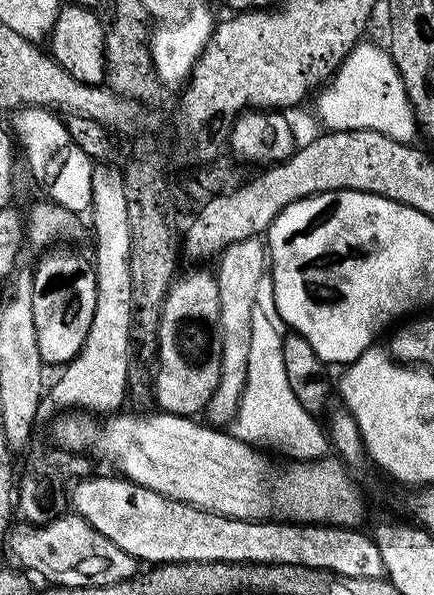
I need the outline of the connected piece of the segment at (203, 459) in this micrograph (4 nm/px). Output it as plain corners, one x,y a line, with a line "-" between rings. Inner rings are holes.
170,413
123,414
112,414
108,418
111,420
100,429
99,436
95,439
95,447
99,450
100,457
108,459
122,478
132,479
137,485
153,489
167,499
188,503
201,511
212,511
234,519
259,521
264,518
263,511
271,507
271,467
262,455
262,450
236,439
226,430
216,429
206,422
198,423
200,420
195,417

